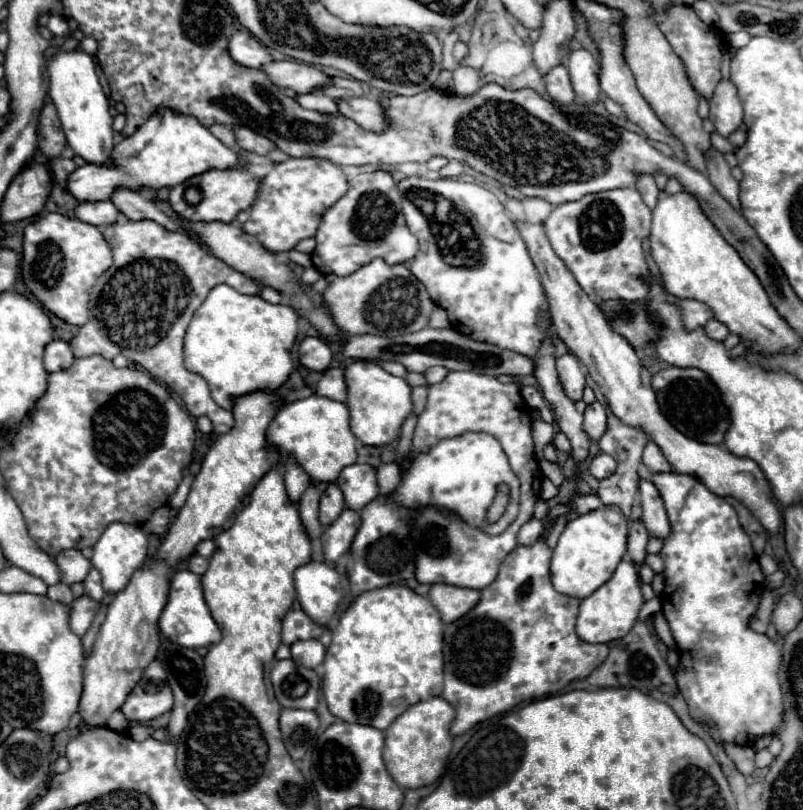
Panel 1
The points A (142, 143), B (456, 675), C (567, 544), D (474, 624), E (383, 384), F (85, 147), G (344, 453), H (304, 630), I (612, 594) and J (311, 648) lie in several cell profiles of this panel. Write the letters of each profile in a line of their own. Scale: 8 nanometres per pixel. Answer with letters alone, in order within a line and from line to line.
A
B D
C
E
F
G
H
I
J

